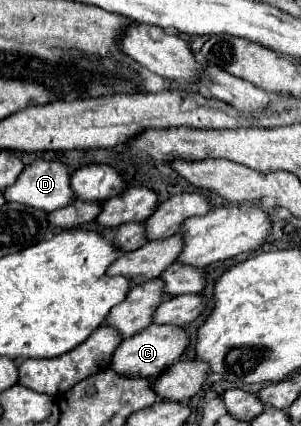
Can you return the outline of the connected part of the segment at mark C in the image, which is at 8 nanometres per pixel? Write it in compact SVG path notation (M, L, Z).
M147 326L145 330L137 332L135 336L131 338L125 338L117 350L113 352L113 358L111 358L111 368L115 372L121 372L123 376L135 376L135 378L155 378L159 376L165 366L171 366L185 350L187 346L187 334L183 328L179 326Z

